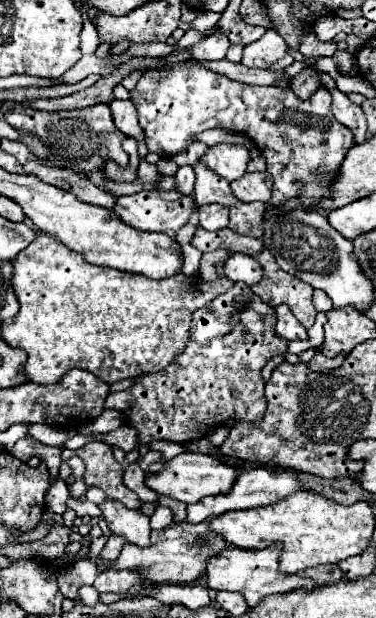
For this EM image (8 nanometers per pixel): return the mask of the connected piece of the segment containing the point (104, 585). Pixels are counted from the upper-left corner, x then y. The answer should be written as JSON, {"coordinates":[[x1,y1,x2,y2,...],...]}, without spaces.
{"coordinates":[[107,570,107,572,101,572,97,576,97,580,93,582,93,588,97,592,115,592,115,594,119,594,119,592,129,590,135,584,143,584,141,574,133,574,133,572,125,572,125,570,121,570,121,572]]}

